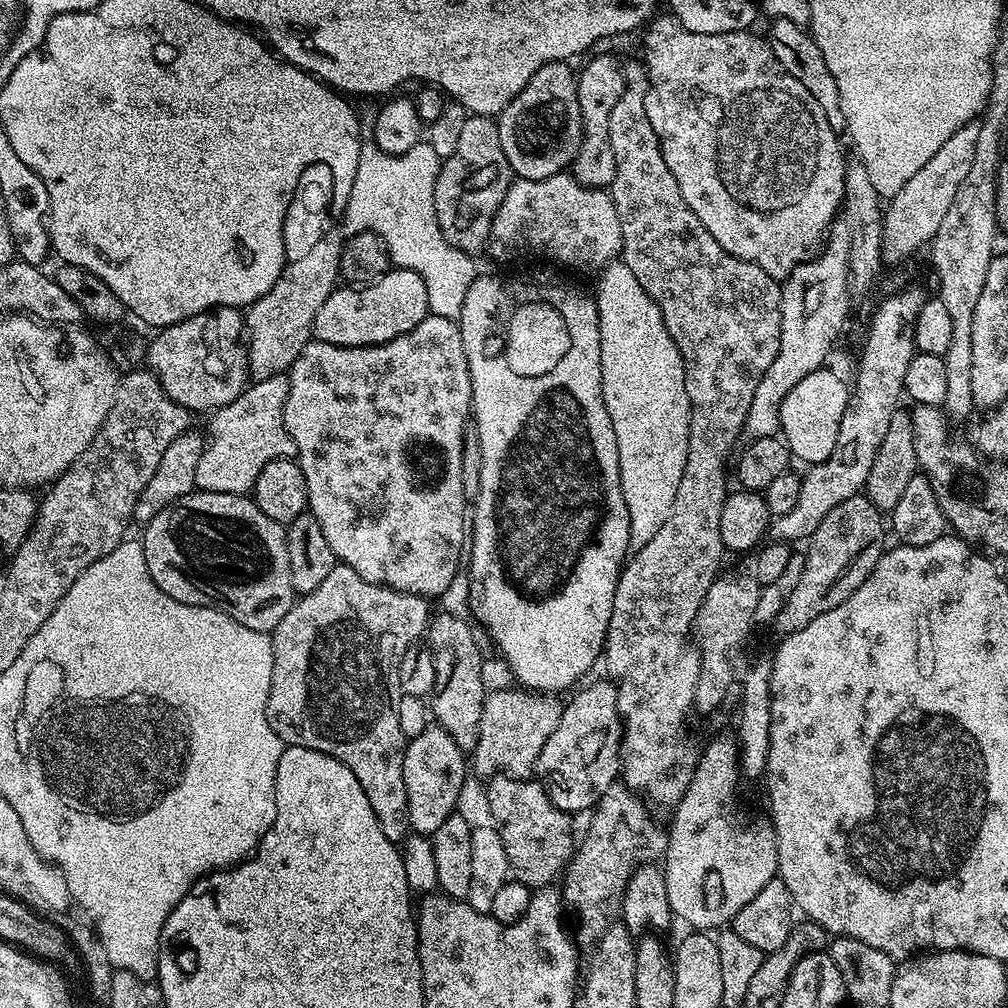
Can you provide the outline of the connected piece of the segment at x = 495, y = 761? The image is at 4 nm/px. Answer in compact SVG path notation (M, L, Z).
M520 686L489 691L484 697L482 722L478 730L478 746L470 753L470 768L477 777L498 775L524 778L535 769L536 759L546 746L546 738L558 726L562 707L555 695L525 690Z

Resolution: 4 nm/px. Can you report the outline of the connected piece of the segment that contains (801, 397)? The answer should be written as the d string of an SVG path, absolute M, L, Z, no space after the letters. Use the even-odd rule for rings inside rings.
M830 368L808 374L794 386L782 402L780 427L785 444L793 457L807 465L820 464L833 453L837 445L838 429L842 414L848 408L850 388Z

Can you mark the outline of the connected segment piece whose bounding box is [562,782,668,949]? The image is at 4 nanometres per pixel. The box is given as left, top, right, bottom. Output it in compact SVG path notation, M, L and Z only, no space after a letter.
M617 782L610 786L610 790L606 794L602 794L596 807L591 809L592 821L588 824L588 833L585 834L584 841L581 844L579 841L578 847L573 851L566 873L562 878L562 881L564 880L562 899L567 911L571 915L572 912L576 915L574 939L581 949L591 949L596 941L602 938L605 930L621 915L626 882L632 877L633 870L645 862L652 862L663 857L668 848L667 831L663 827L660 829L652 821L647 807L649 808L649 805L637 793L629 790L623 783Z

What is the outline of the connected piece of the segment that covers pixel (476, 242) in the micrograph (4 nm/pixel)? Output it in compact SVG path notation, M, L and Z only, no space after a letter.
M469 115L464 129L461 131L458 146L454 154L443 157L440 173L434 182L434 210L438 214L438 226L450 242L450 246L458 246L458 250L469 254L484 252L488 243L488 231L492 228L492 219L506 198L506 190L510 190L514 173L510 166L510 158L506 158L502 150L502 138L498 138L498 122L493 117Z

